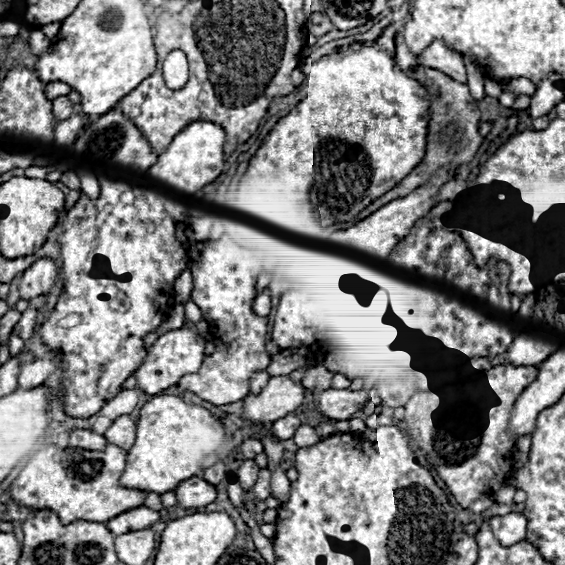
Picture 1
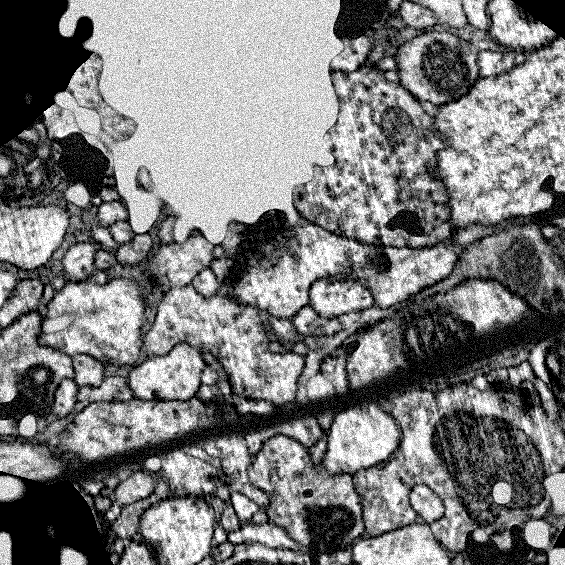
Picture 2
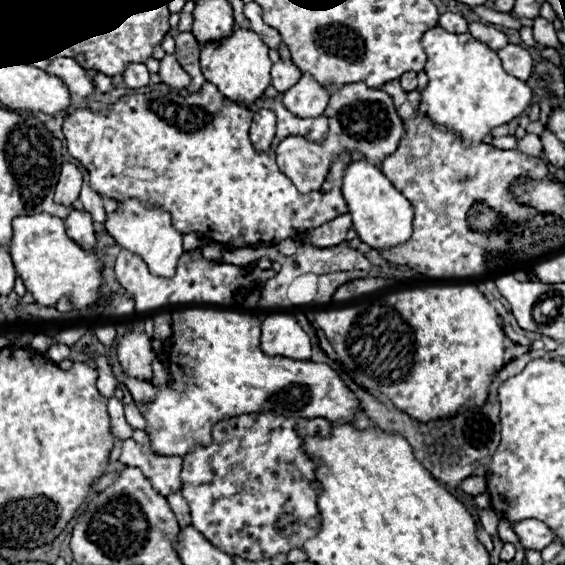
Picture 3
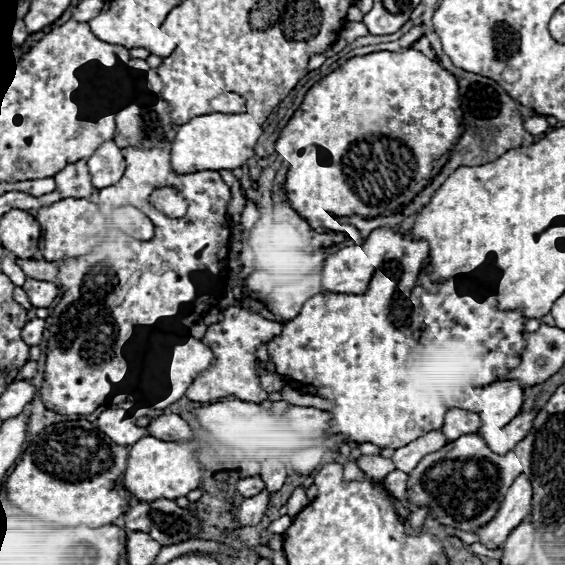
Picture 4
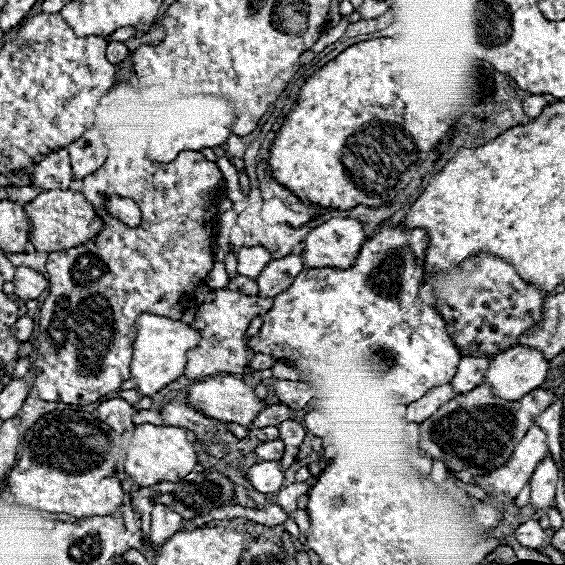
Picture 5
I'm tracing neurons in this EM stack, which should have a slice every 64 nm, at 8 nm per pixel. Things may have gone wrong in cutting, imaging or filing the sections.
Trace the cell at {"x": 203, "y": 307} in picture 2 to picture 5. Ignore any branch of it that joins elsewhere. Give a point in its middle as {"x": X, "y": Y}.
{"x": 224, "y": 324}

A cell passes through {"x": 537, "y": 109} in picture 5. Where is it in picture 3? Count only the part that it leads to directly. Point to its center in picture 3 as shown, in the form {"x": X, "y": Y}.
{"x": 472, "y": 486}

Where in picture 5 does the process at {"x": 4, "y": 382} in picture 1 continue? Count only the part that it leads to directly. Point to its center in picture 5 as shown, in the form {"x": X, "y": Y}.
{"x": 10, "y": 401}

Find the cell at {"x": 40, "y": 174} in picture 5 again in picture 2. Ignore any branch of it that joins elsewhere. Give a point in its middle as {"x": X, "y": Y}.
{"x": 229, "y": 520}

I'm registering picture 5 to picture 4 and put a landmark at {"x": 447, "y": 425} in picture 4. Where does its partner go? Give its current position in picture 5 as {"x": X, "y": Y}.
{"x": 460, "y": 375}

